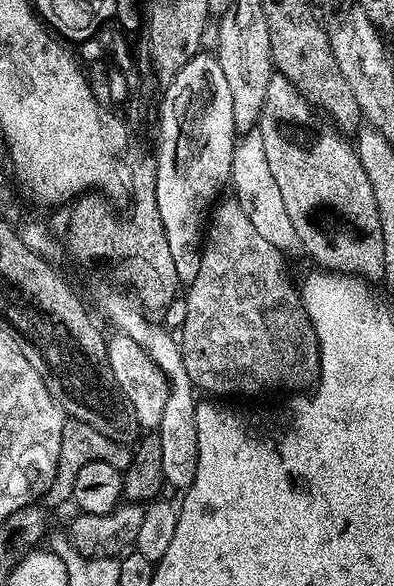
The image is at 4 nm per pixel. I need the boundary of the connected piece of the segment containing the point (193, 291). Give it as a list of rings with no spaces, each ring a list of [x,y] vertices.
[[[237,199],[223,200],[211,213],[202,240],[201,266],[193,284],[186,288],[184,325],[178,331],[178,343],[188,379],[197,389],[212,388],[217,384],[220,388],[233,388],[248,396],[268,392],[271,388],[303,389],[300,388],[303,384],[313,383],[318,360],[310,343],[312,325],[304,315],[297,289],[284,281],[285,257],[254,230],[252,221]]]

